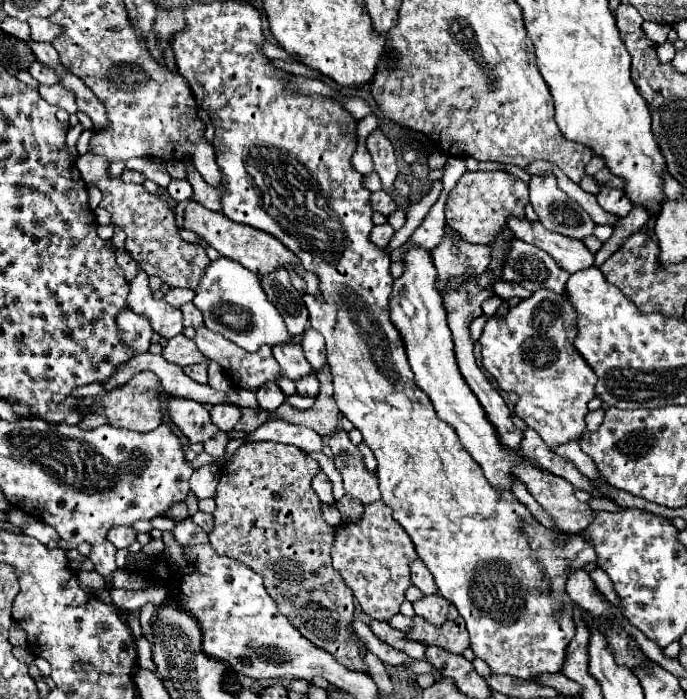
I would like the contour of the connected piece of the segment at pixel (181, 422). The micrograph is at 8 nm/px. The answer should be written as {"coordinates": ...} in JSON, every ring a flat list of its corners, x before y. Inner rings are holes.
{"coordinates":[[170,395,166,397,166,403,172,423,188,437,190,443,206,443,208,439,216,437,216,433,220,431,212,423,210,413,200,403]]}

